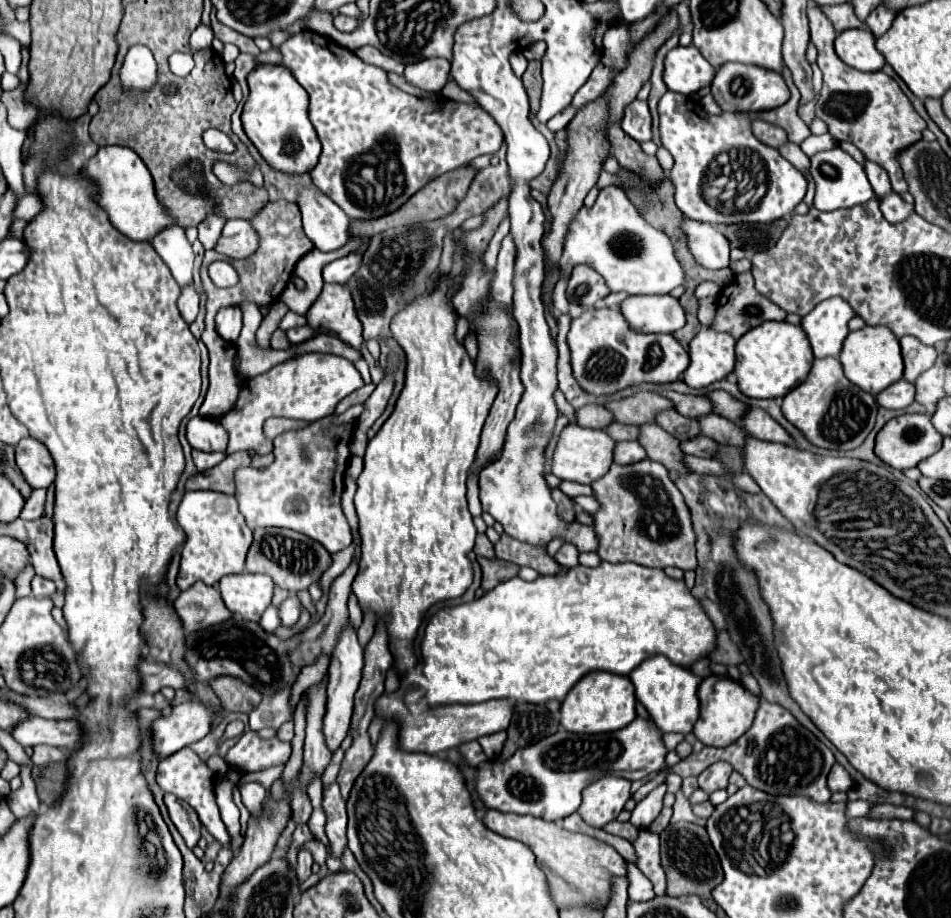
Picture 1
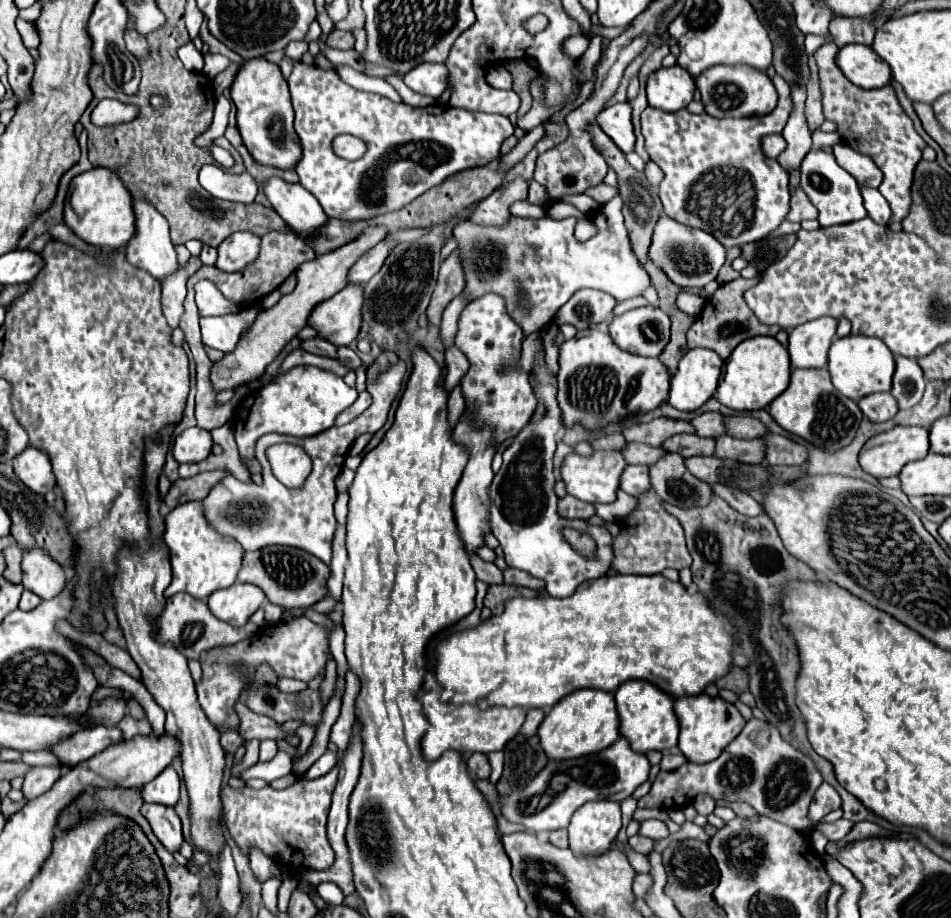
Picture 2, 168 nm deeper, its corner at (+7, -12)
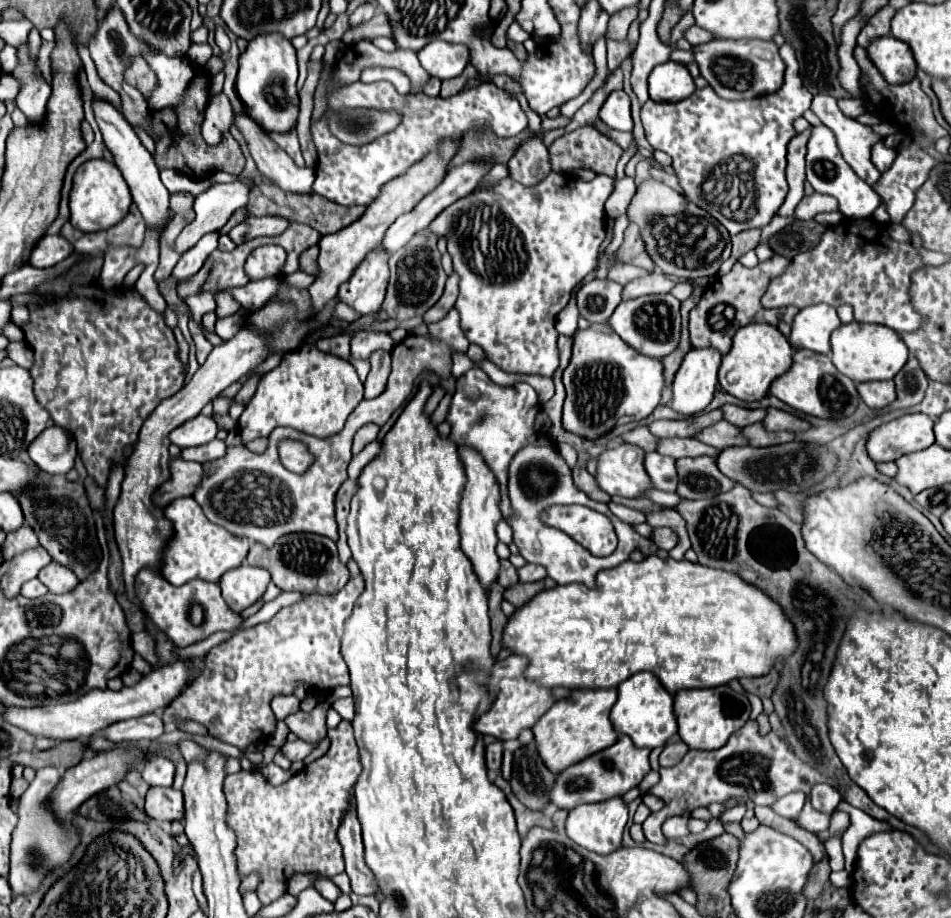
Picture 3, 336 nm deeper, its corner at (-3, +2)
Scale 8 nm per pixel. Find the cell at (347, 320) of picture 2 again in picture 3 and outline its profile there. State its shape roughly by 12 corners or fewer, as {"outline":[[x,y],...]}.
{"outline":[[384,248],[372,250],[340,286],[362,316],[382,306],[390,278]]}

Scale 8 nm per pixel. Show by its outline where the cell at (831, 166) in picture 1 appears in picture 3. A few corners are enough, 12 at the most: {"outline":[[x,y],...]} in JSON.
{"outline":[[822,124],[812,126],[806,180],[846,218],[868,218],[880,196],[850,170]]}

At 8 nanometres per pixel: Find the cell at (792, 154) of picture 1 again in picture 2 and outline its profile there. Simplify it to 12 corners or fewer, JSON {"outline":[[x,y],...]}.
{"outline":[[800,186],[792,190],[788,220],[816,218],[816,208]]}

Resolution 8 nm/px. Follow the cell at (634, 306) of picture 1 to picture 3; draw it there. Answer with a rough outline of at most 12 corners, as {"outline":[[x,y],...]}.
{"outline":[[672,294],[620,302],[612,330],[636,352],[664,358],[680,342]]}

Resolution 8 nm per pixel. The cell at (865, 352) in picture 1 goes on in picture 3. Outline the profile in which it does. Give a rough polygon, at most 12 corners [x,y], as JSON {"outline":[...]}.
{"outline":[[842,324],[832,364],[854,382],[892,380],[908,362],[880,324]]}

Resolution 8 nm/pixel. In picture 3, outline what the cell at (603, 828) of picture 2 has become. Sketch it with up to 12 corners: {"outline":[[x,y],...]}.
{"outline":[[622,798],[582,804],[566,836],[586,850],[620,848],[628,806]]}

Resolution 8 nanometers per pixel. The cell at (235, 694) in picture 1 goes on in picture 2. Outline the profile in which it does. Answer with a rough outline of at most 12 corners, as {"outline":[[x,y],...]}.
{"outline":[[236,702],[238,734],[244,740],[282,738],[268,716]]}

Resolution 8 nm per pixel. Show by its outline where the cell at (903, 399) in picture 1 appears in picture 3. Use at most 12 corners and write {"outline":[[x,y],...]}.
{"outline":[[892,380],[860,382],[856,390],[870,408],[884,408],[894,402]]}

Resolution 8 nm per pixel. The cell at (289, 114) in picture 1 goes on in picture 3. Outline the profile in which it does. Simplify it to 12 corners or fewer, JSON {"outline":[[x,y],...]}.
{"outline":[[258,34],[238,58],[236,92],[268,132],[298,120],[296,48]]}

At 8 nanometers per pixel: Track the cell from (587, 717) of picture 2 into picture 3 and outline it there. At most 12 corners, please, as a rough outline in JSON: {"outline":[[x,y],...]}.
{"outline":[[572,690],[532,728],[558,776],[616,742],[616,690]]}

